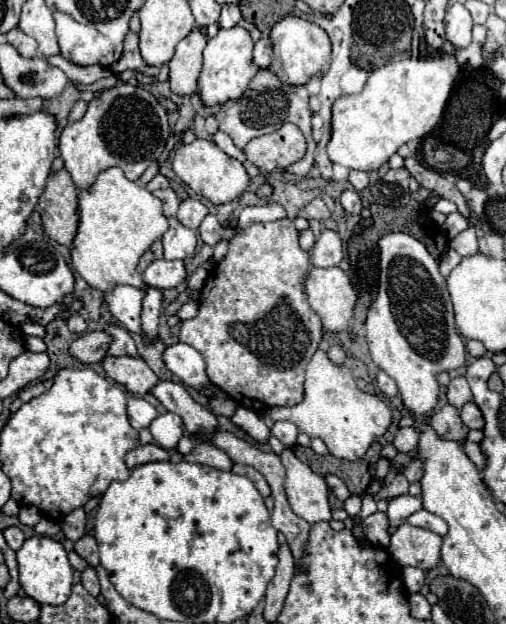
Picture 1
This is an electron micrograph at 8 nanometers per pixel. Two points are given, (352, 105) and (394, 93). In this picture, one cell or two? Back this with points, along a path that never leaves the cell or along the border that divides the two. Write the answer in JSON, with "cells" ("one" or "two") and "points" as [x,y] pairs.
{"cells":"one","points":[[350,103]]}

